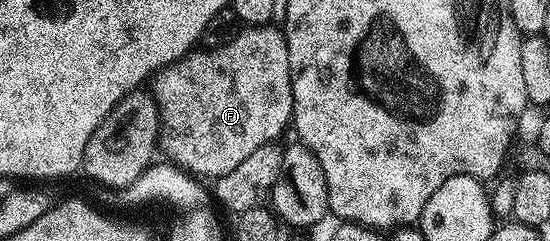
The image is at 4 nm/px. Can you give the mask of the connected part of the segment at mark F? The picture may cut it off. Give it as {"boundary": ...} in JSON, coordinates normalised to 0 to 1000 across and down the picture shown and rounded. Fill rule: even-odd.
{"boundary":[[[496,100],[435,116],[435,137],[420,170],[411,170],[405,187],[393,191],[391,203],[375,207],[362,199],[358,212],[347,212],[338,232],[329,237],[320,261],[313,261],[278,307],[276,357],[280,353],[280,369],[276,365],[276,398],[280,423],[287,436],[287,494],[291,506],[287,598],[293,631],[302,631],[304,643],[300,647],[325,697],[338,705],[344,722],[362,743],[387,743],[400,726],[415,726],[415,710],[429,710],[431,685],[444,676],[444,660],[451,660],[451,643],[458,643],[458,627],[504,589],[507,581],[504,568],[518,535],[524,535],[535,481],[531,344],[527,340],[527,282],[524,278],[524,178],[520,174],[518,133],[511,116],[498,116]]]}

